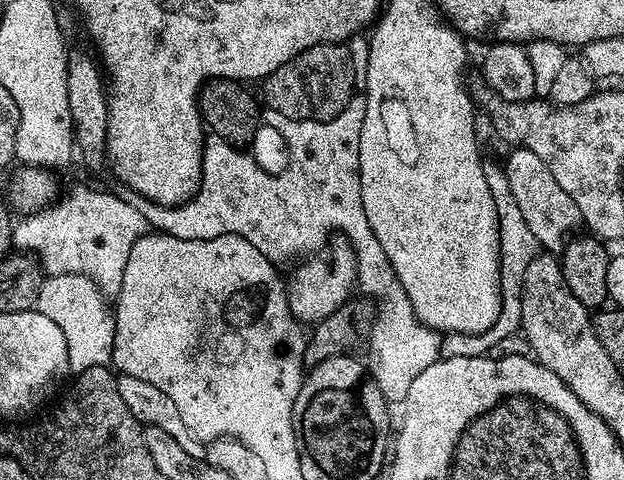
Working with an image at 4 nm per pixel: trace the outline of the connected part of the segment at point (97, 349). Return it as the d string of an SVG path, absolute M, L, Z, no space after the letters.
M60 273L47 276L40 287L35 305L38 313L47 316L60 327L68 347L71 372L79 373L88 367L109 366L114 356L115 323L105 296L94 281L79 273Z

